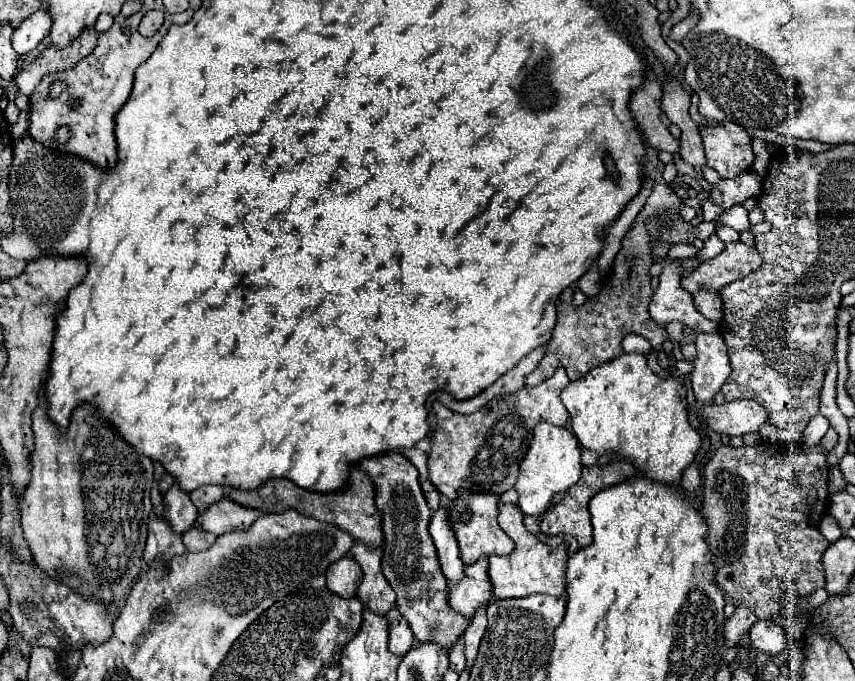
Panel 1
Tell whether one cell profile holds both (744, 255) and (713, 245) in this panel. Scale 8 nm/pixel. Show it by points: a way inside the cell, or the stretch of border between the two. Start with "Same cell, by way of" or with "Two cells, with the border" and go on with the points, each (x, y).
Two cells, with the border (699, 263), (707, 262), (718, 256), (726, 248), (726, 243)

